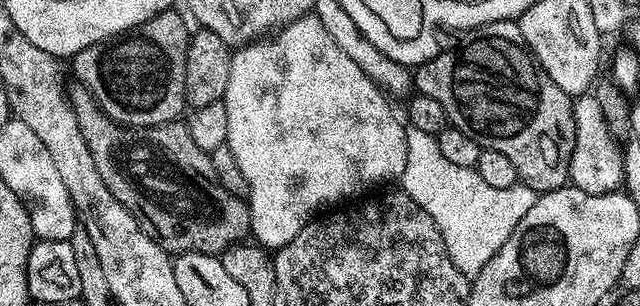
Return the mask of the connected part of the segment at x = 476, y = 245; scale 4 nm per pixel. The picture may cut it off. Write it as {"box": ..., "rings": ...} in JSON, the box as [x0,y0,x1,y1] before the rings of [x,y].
{"box":[401,128,537,279],"rings":[[[408,128],[406,134],[407,154],[405,171],[401,178],[402,192],[408,193],[427,212],[429,219],[433,219],[453,267],[457,267],[457,271],[464,273],[468,279],[474,279],[485,267],[485,263],[489,263],[489,259],[493,259],[493,255],[501,251],[501,243],[505,243],[505,239],[513,235],[513,227],[521,223],[522,216],[525,215],[525,211],[529,211],[529,207],[533,207],[537,195],[522,183],[516,183],[513,187],[489,187],[474,169],[456,167],[454,163],[449,163],[449,159],[441,155],[435,143],[436,134],[412,128]]]}

